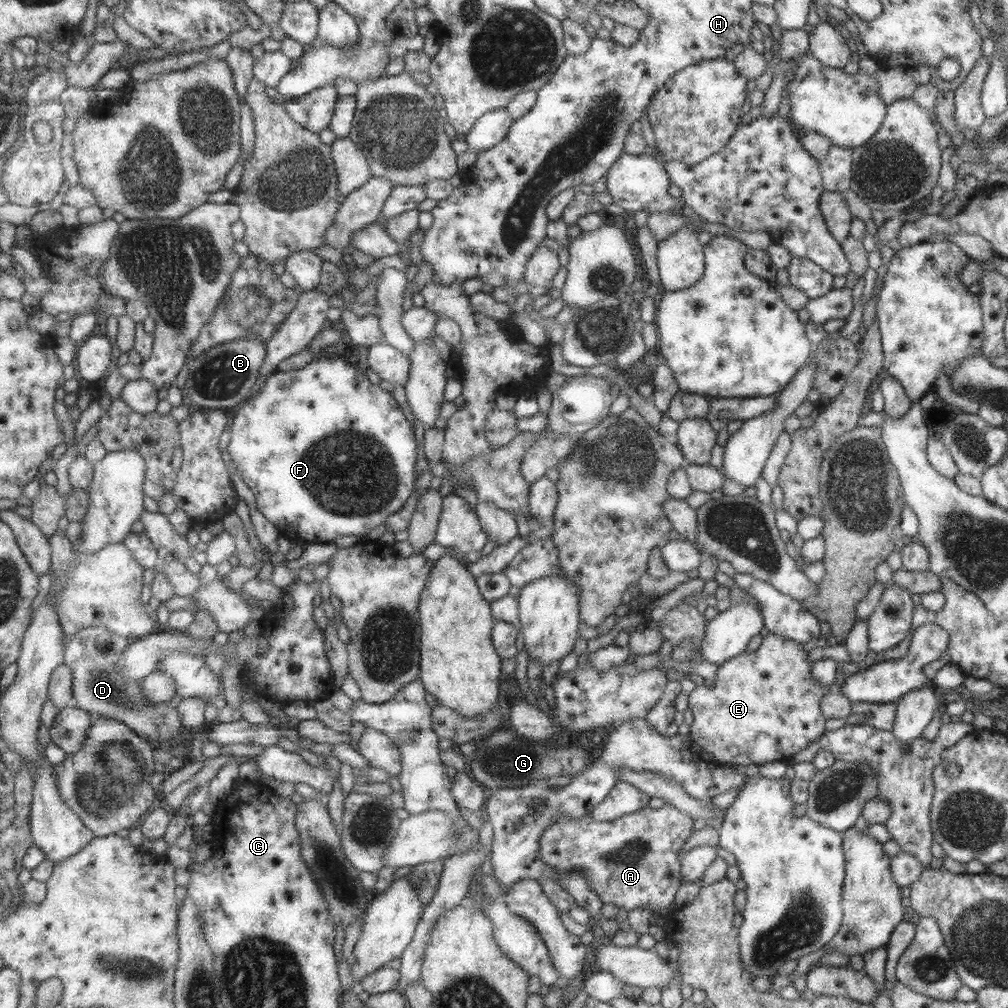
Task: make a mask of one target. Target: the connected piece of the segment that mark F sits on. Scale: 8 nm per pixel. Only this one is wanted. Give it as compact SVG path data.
M319 356L311 364L291 372L277 371L267 378L263 388L250 396L243 407L233 418L231 441L227 450L235 465L234 471L242 476L246 485L255 494L258 509L277 525L283 537L290 538L295 544L300 540L309 543L335 542L341 536L359 536L363 540L370 532L376 531L377 526L387 522L389 516L399 512L409 496L415 491L415 474L417 468L417 438L413 422L407 420L399 402L391 396L391 392L383 390L378 384L373 384L365 371L358 365L351 364L343 358Z

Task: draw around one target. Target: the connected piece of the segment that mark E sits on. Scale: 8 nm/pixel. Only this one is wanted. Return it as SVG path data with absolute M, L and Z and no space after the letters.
M767 633L766 636L762 638L762 641L755 651L743 651L737 656L722 662L718 665L713 680L710 683L696 684L694 689L687 695L688 698L688 708L692 714L692 722L689 725L688 735L691 737L693 742L701 747L705 752L711 754L715 762L722 765L737 765L737 766L749 766L749 764L756 764L758 767L769 761L781 761L782 759L791 758L796 752L804 749L809 743L815 742L825 730L825 718L821 714L820 700L826 694L833 692L833 683L827 686L819 686L811 679L812 663L807 661L807 652L803 650L803 645L801 643L787 640L785 637Z

